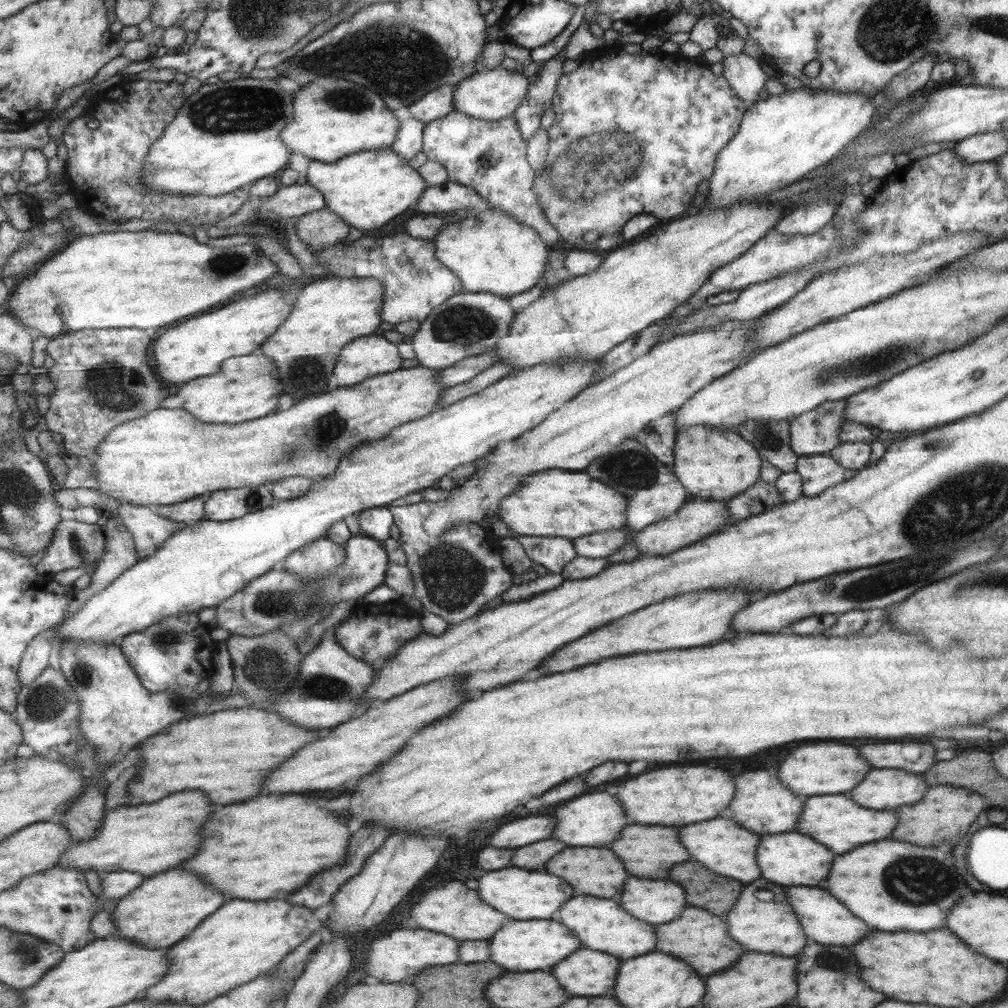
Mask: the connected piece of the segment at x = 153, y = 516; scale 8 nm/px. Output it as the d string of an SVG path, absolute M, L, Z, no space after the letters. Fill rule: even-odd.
M126 500L121 502L121 518L133 532L137 552L145 560L162 551L168 539L188 525L161 516L151 506L139 506Z

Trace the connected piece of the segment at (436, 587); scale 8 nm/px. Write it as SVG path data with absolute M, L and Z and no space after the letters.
M432 501L410 504L409 506L390 506L396 516L396 525L401 529L401 541L404 543L406 553L409 557L408 566L412 568L416 584L416 597L423 603L424 607L434 614L446 618L452 625L462 624L466 620L480 615L486 608L488 602L502 597L510 588L516 586L515 574L503 560L502 555L494 556L492 541L496 540L490 536L490 530L474 522L462 522L448 529L440 537L432 537L426 529L427 521L435 514L437 503Z

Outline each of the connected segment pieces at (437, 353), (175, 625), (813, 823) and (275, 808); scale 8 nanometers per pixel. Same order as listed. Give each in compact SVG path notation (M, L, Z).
M469 291L453 296L422 322L415 335L417 359L428 368L444 370L468 357L497 350L498 343L510 335L512 325L516 323L516 315L516 308L506 296Z
M190 612L182 616L169 616L143 632L132 632L124 638L121 644L124 654L152 692L196 687L202 680L212 678L215 656L221 642L212 638L213 626L202 624L198 614L199 612Z
M810 796L804 804L802 816L796 823L796 831L824 844L834 854L844 854L860 844L868 844L868 842L890 836L894 826L896 826L894 812L860 808L854 800L850 800L846 796Z
M264 794L248 801L224 805L222 810L212 813L204 828L202 850L194 858L181 864L182 868L206 876L206 882L216 890L222 890L232 900L270 900L282 892L296 892L308 886L316 874L348 861L348 844L352 840L352 830L336 810L322 808L314 804L314 796L306 794Z

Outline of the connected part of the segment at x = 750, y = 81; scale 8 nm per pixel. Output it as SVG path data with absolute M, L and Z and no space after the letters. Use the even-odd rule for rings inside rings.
M743 52L738 55L726 55L721 60L724 66L722 76L728 80L730 87L748 106L760 98L760 92L766 89L768 74L756 58Z

